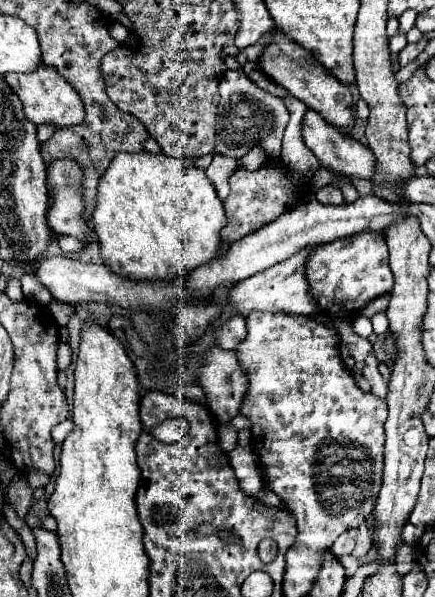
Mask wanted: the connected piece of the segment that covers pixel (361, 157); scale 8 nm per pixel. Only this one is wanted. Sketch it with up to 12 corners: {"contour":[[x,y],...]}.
{"contour":[[306,110],[304,144],[320,166],[344,176],[372,178],[368,146],[332,130]]}

